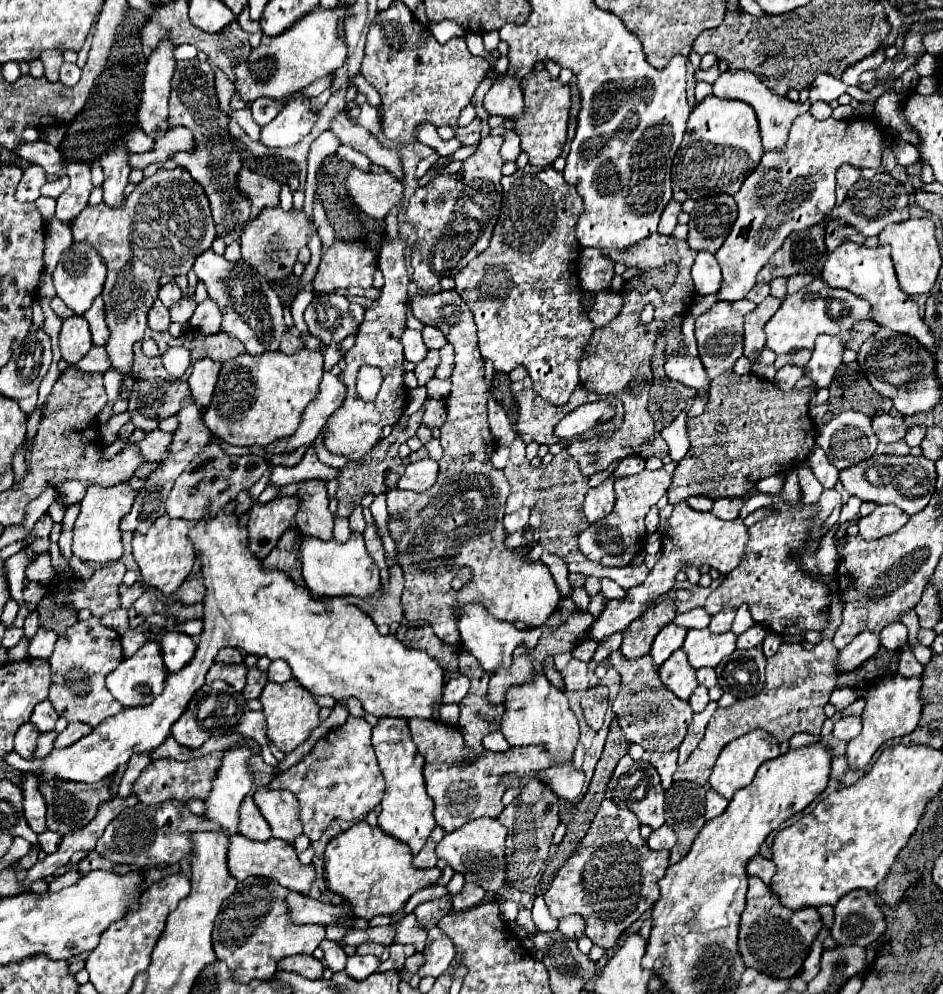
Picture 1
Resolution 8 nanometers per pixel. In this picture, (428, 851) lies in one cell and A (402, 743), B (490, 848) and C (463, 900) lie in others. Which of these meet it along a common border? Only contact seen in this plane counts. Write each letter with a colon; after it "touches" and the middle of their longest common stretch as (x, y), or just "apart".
A: touches (425, 841)
B: touches (436, 846)
C: apart

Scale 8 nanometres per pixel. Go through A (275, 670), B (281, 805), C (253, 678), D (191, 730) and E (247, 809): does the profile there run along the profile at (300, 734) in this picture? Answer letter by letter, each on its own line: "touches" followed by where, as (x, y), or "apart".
A: touches (278, 682)
B: apart
C: touches (262, 689)
D: touches (265, 723)
E: apart

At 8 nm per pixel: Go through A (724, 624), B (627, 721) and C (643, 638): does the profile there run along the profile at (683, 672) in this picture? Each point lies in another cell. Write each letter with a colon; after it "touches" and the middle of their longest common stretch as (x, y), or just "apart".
A: apart
B: touches (668, 687)
C: apart

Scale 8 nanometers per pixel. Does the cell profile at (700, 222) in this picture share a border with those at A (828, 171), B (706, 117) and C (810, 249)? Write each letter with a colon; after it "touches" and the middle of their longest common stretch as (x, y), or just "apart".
A: touches (732, 224)
B: touches (714, 194)
C: apart

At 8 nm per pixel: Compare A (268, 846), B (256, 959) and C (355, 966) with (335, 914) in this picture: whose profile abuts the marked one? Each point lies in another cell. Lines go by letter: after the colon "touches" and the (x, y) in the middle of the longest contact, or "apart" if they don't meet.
A: touches (295, 890)
B: touches (293, 921)
C: apart

